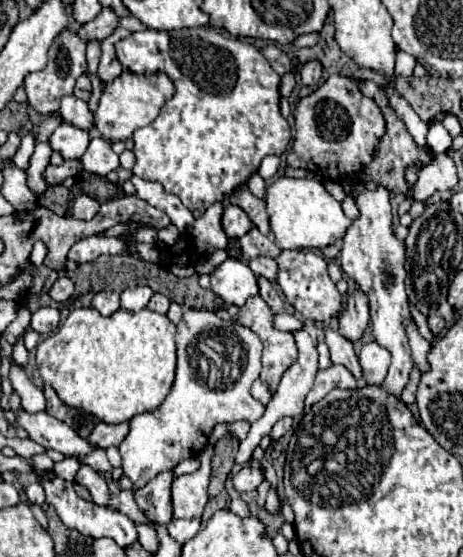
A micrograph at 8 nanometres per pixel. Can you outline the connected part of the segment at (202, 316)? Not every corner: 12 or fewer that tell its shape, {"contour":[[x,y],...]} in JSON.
{"contour":[[186,308],[162,408],[130,420],[140,486],[196,456],[216,420],[256,422],[262,342]]}

